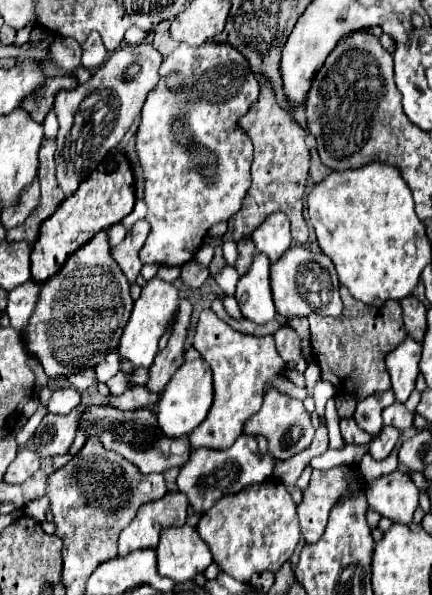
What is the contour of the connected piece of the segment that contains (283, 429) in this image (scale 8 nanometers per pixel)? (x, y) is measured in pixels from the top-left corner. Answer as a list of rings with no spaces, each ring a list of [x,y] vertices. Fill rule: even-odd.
[[[268,390],[264,396],[264,404],[262,404],[260,412],[252,420],[246,422],[244,434],[264,436],[268,442],[268,454],[272,454],[276,460],[286,460],[286,458],[290,458],[290,456],[294,456],[294,454],[298,454],[310,446],[314,430],[312,430],[310,416],[304,410],[300,400],[284,396],[276,390]]]

